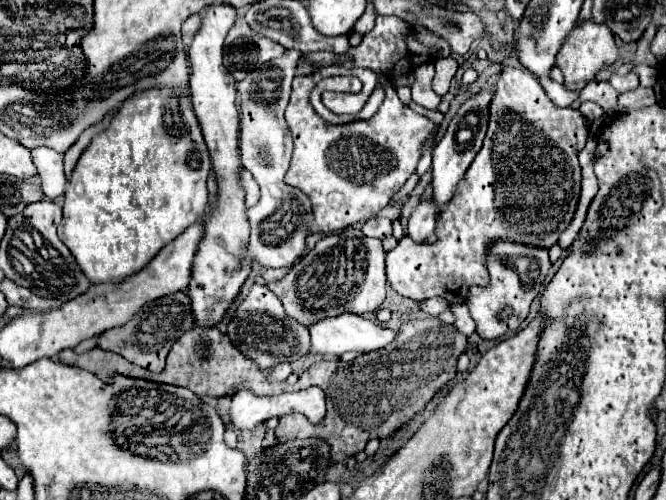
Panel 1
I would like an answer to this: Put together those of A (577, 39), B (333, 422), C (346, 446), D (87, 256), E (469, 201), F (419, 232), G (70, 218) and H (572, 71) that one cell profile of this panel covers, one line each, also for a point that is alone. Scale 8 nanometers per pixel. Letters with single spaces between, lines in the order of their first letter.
A H
B C
D G
E
F

